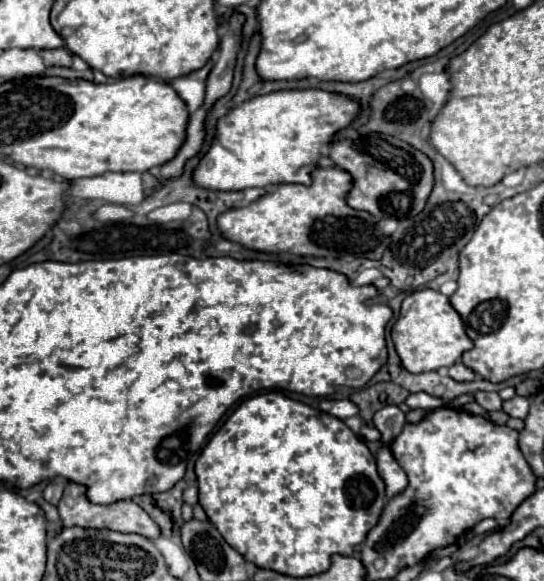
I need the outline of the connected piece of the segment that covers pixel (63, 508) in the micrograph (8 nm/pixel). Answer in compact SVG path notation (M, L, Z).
M68 482L64 488L64 496L58 504L60 510L60 518L64 520L64 526L82 526L82 528L108 528L108 530L116 530L116 532L134 532L146 538L158 538L160 536L160 528L156 526L156 522L132 500L118 500L110 506L100 506L100 504L92 504L86 498L86 486L84 484L76 484L76 482Z

